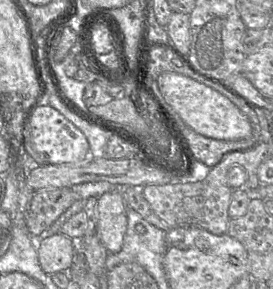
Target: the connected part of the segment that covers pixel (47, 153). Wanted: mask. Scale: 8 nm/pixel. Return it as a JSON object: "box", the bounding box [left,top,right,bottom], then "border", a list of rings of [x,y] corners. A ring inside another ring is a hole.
{"box":[24,105,90,165],"border":[[[39,105],[25,118],[24,151],[39,165],[86,162],[90,147],[86,136],[72,122],[51,106]]]}

